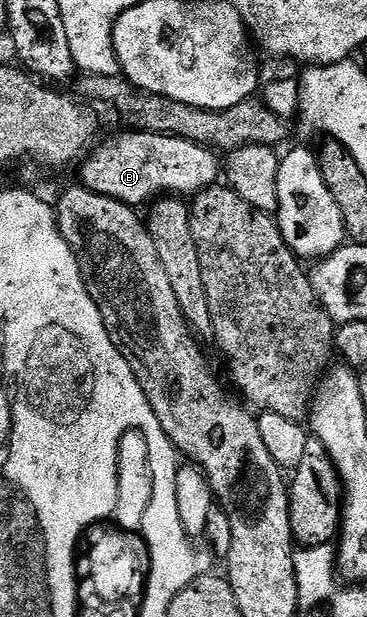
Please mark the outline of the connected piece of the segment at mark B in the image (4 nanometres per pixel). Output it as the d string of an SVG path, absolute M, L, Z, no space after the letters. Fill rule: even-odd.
M126 133L116 138L104 137L82 159L81 182L93 193L139 208L142 202L147 204L160 196L194 196L220 181L221 158L211 147L181 140L177 136Z

